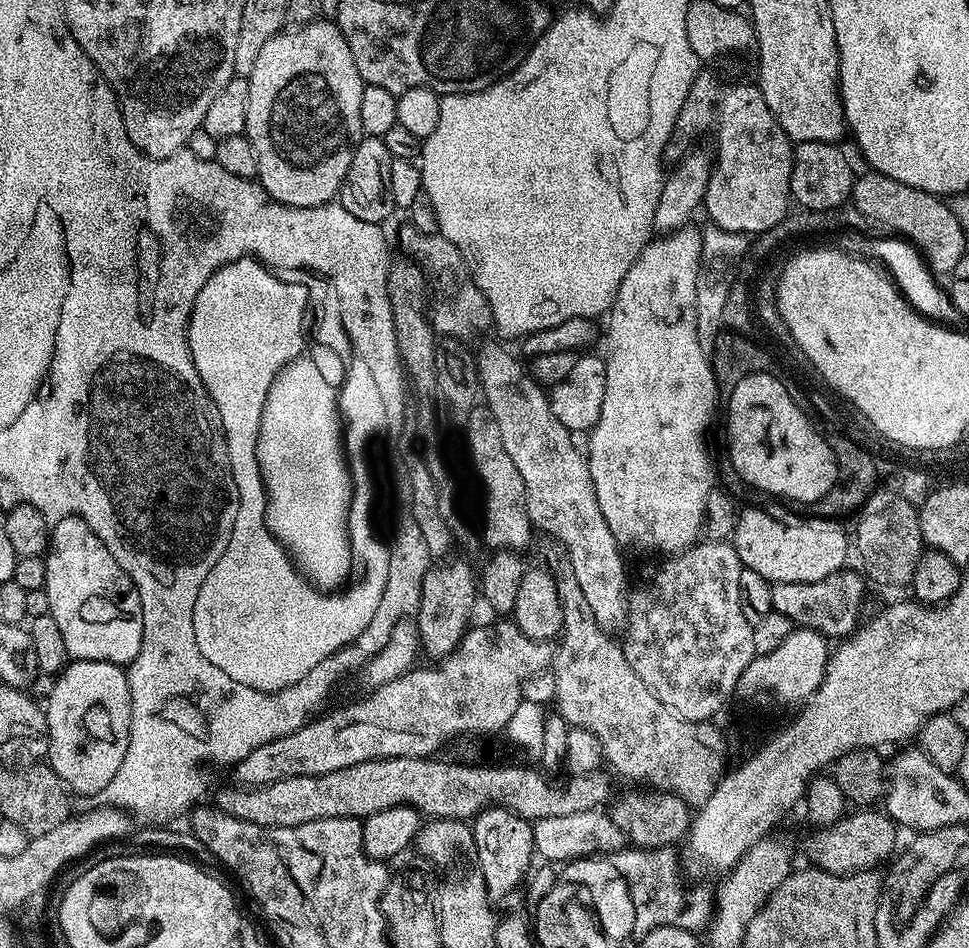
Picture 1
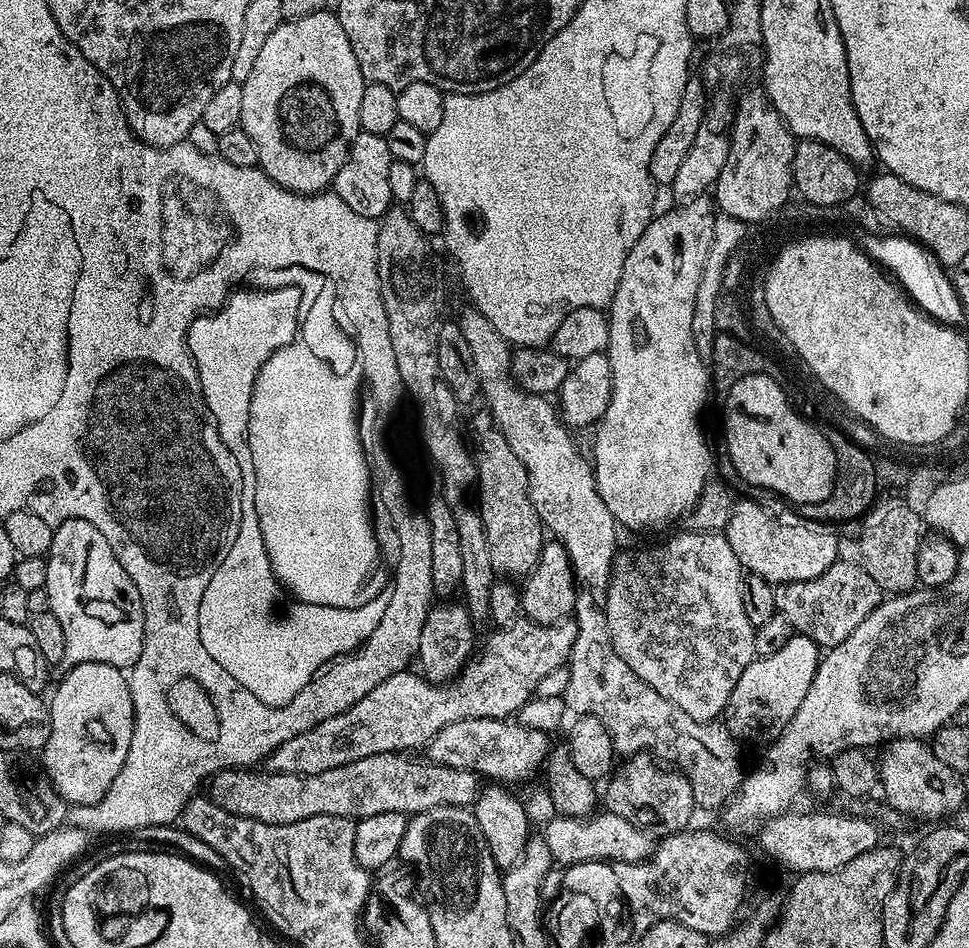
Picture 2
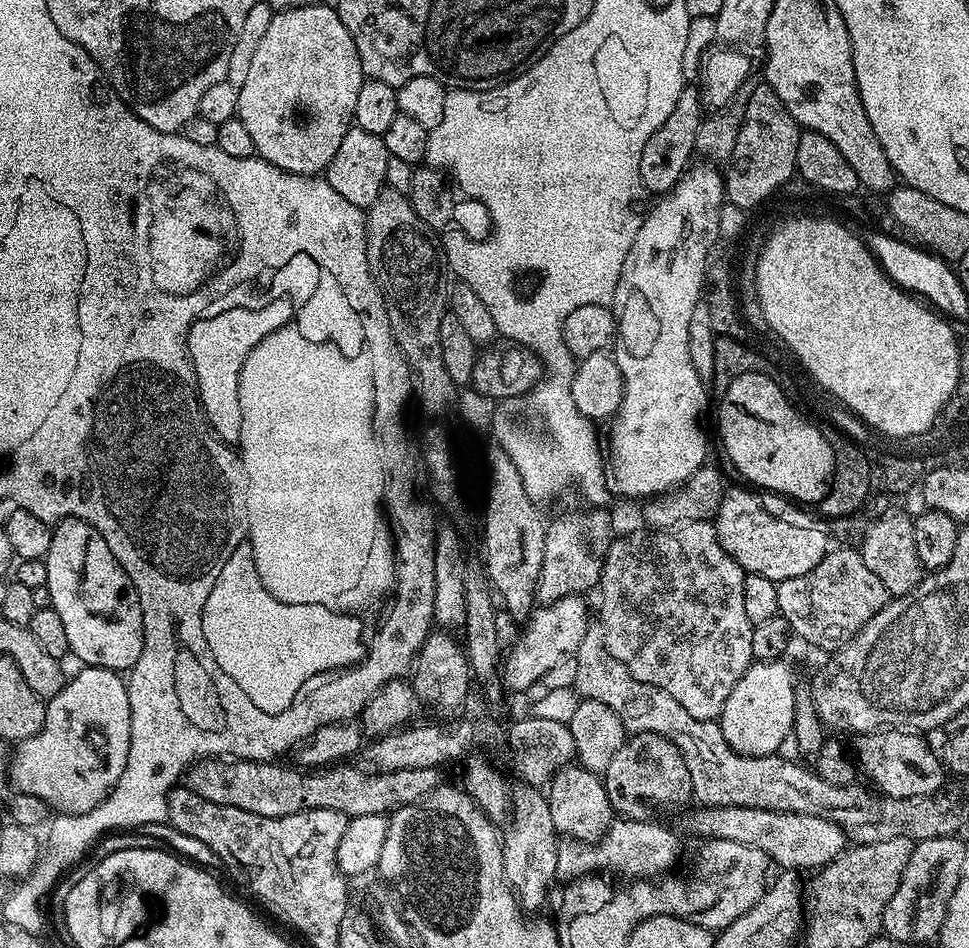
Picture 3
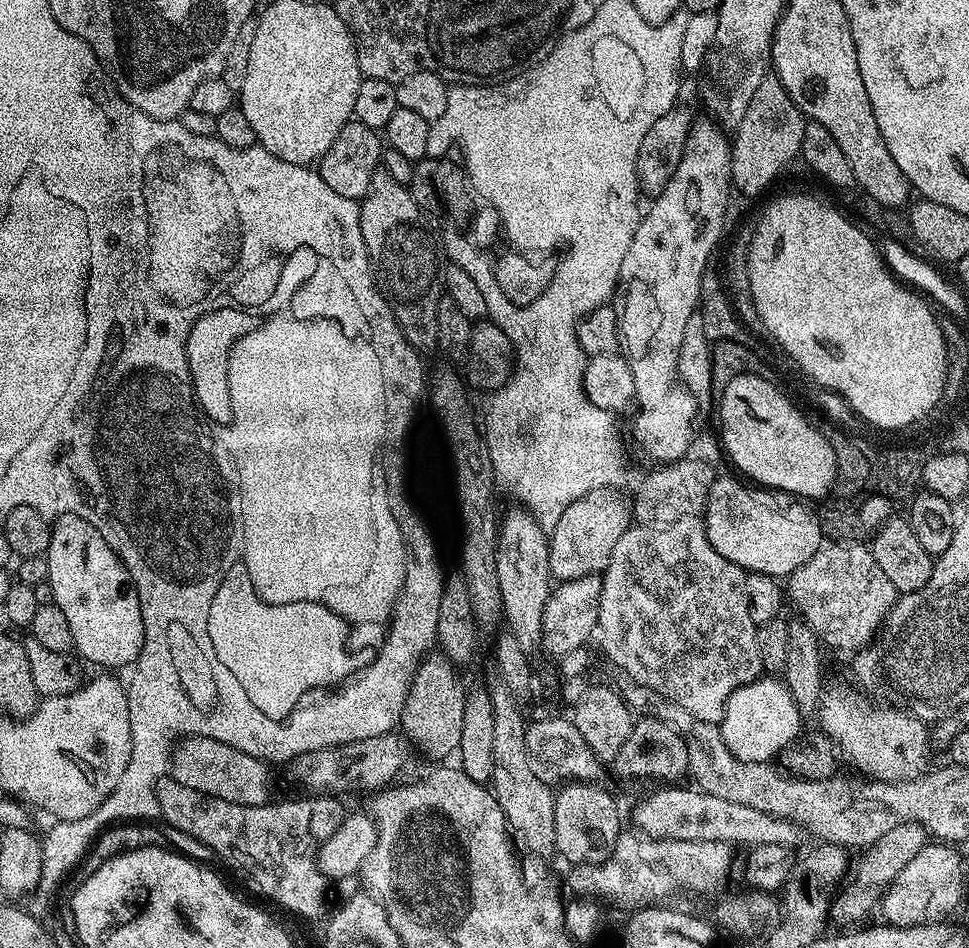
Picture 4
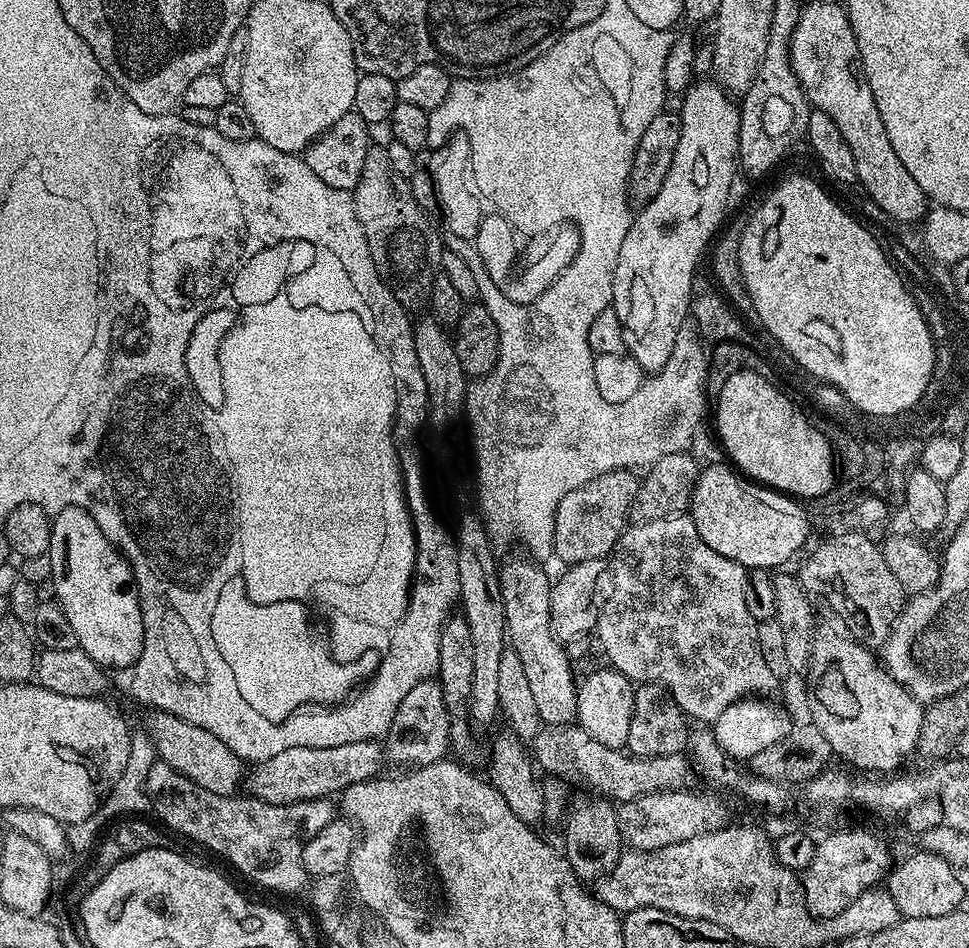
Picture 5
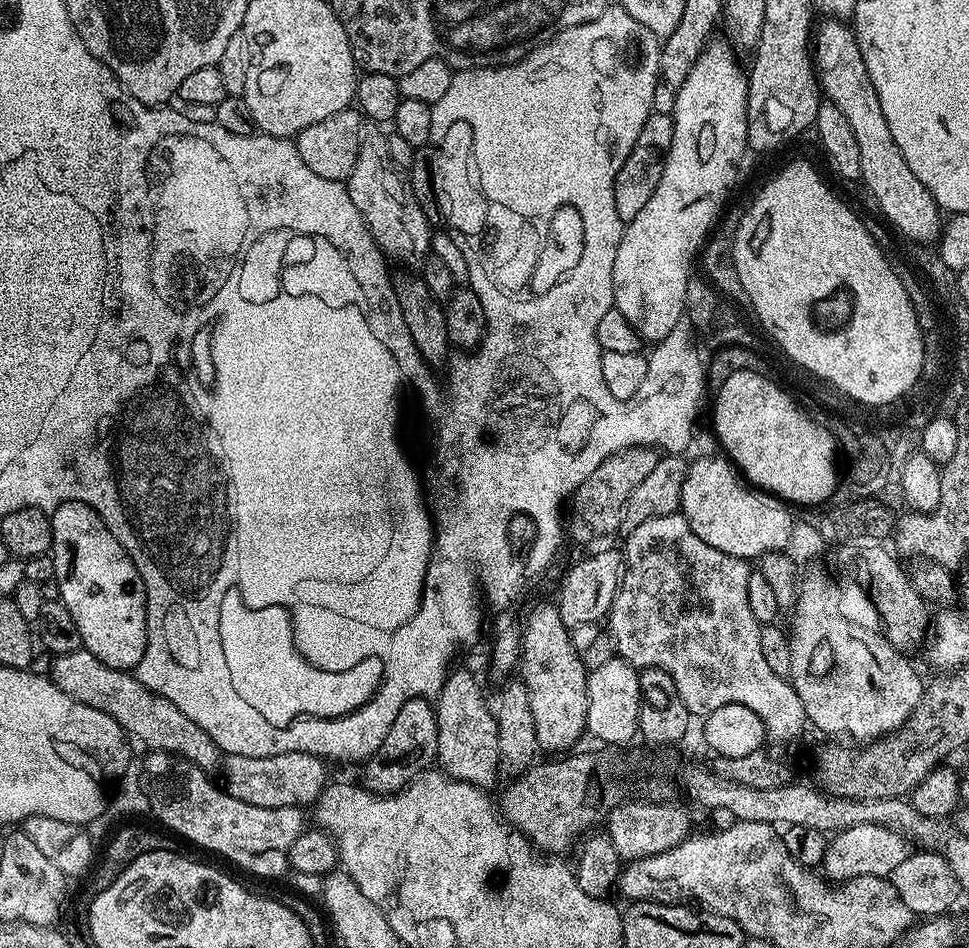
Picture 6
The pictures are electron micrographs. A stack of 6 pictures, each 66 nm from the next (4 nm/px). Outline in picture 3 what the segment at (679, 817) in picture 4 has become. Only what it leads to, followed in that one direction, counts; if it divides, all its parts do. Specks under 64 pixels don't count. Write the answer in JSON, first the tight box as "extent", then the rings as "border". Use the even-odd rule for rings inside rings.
{"extent":[688,806,846,870],"border":[[[718,806],[695,809],[697,812],[688,820],[688,828],[699,838],[710,840],[729,840],[742,842],[742,846],[750,846],[762,850],[773,865],[784,870],[801,870],[812,868],[819,870],[825,864],[840,859],[846,851],[844,831],[834,822],[826,818],[818,818],[814,814],[798,814],[797,812],[775,812],[750,806]]]}

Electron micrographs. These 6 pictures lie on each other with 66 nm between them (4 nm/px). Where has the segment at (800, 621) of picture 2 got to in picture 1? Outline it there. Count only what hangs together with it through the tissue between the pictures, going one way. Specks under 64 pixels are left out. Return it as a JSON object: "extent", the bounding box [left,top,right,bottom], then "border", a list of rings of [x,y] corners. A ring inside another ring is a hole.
{"extent":[772,570,866,638],"border":[[[841,570],[818,582],[772,584],[772,610],[786,614],[796,628],[809,628],[825,638],[847,638],[856,631],[860,621],[860,607],[864,604],[866,580],[859,571]]]}

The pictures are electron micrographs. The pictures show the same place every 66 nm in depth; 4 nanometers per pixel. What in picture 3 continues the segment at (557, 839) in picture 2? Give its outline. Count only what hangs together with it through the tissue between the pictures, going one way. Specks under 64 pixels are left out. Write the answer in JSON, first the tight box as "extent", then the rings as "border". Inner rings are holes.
{"extent":[555,818,680,882],"border":[[[616,818],[604,831],[604,835],[595,842],[585,842],[579,838],[560,838],[557,842],[555,879],[560,882],[571,882],[582,876],[617,872],[620,875],[617,877],[620,878],[646,880],[671,873],[675,869],[672,867],[675,866],[676,859],[680,856],[680,840],[666,825],[656,823],[652,820]]]}

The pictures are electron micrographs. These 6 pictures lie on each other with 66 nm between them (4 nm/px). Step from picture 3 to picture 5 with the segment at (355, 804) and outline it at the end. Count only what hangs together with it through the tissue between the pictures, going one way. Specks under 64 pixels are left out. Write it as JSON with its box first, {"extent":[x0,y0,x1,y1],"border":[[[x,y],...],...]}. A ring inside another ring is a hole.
{"extent":[147,711,246,795],"border":[[[153,711],[151,715],[147,739],[163,763],[174,766],[174,770],[186,774],[186,778],[210,794],[237,795],[244,782],[246,764],[230,746],[226,746],[226,742],[222,742],[222,738],[214,738],[210,730],[202,730],[202,726],[194,726],[194,722],[186,722],[169,712]]]}

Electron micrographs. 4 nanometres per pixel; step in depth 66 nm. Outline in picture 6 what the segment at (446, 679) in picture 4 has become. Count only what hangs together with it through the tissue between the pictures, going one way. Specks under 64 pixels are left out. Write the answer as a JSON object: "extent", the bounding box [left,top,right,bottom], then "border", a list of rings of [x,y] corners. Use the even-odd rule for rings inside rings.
{"extent":[363,699,438,794],"border":[[[427,699],[411,700],[398,710],[398,718],[390,722],[390,731],[382,738],[382,746],[369,756],[364,768],[363,787],[377,794],[402,790],[415,776],[433,767],[438,750],[436,709]]]}

